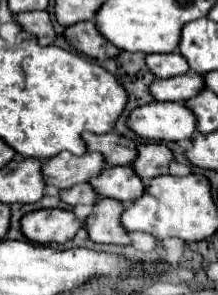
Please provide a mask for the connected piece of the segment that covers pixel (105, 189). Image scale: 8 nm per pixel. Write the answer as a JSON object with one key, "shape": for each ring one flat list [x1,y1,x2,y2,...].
{"shape":[[108,167,90,183,100,193,100,197,112,197,122,203,136,201,146,189,132,167]]}

